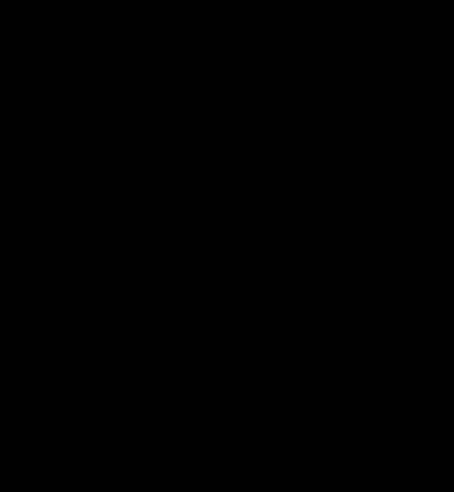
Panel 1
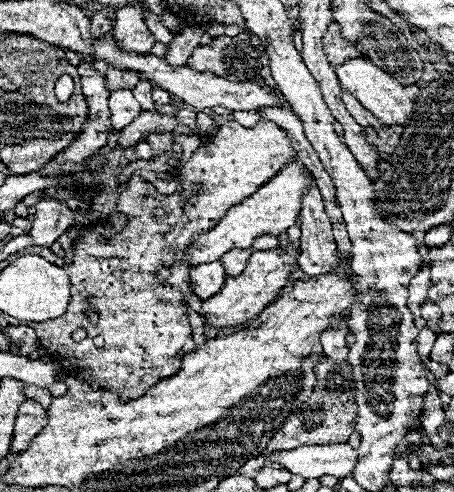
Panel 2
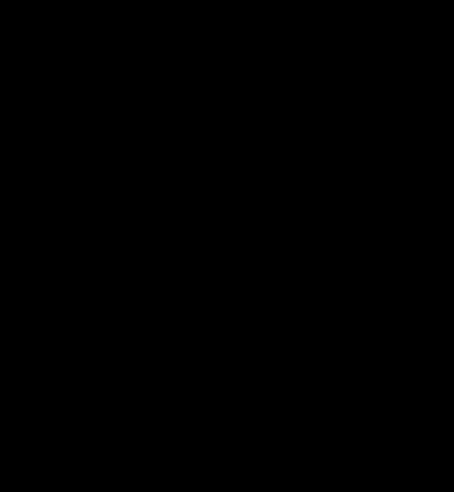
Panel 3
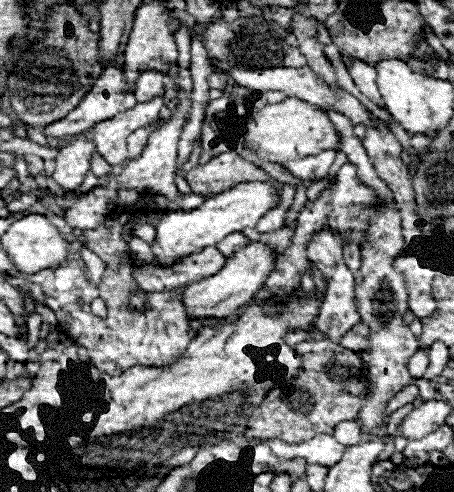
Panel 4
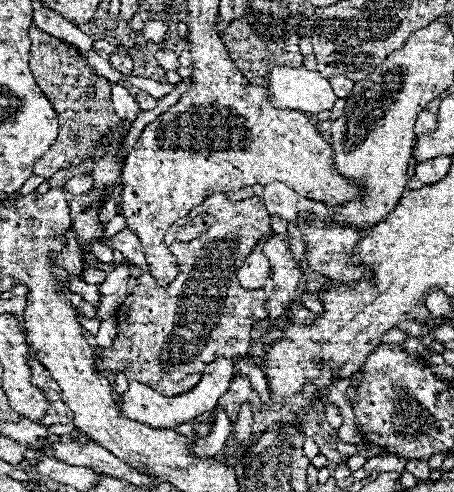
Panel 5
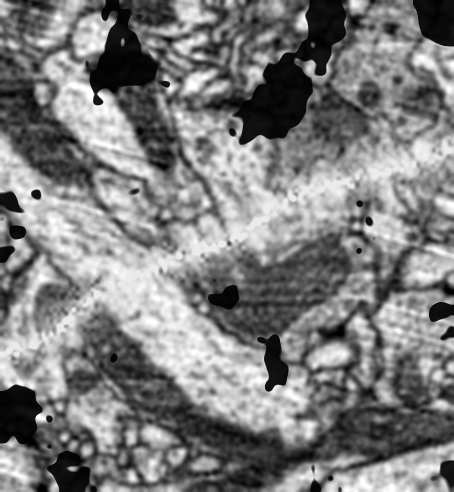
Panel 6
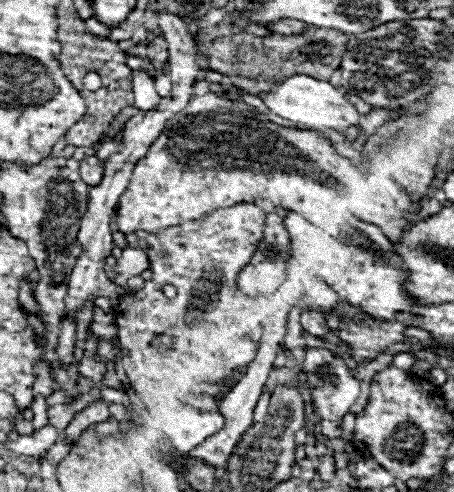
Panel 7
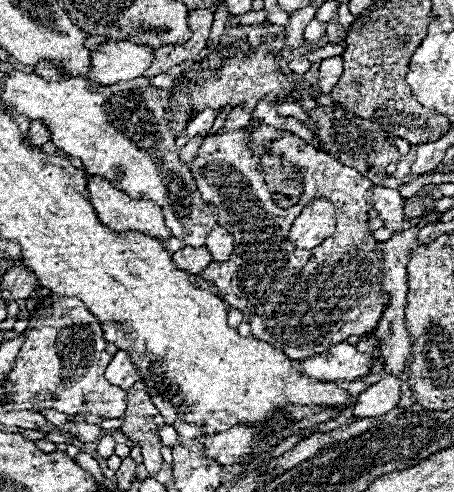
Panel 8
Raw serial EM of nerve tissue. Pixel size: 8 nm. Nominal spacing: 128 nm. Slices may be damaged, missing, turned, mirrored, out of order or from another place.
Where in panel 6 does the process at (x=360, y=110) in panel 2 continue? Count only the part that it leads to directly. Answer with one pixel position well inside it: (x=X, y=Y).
(x=42, y=91)

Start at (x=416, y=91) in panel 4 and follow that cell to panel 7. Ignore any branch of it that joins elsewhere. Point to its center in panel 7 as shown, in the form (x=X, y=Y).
(x=317, y=104)

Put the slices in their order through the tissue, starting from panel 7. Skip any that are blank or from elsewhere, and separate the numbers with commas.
7, 5, 8, 6, 2, 4

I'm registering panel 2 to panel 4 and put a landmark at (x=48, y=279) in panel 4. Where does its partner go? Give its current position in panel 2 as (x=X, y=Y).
(x=49, y=320)

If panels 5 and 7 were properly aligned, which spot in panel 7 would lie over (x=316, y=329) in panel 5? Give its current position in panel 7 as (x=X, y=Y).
(x=322, y=331)

